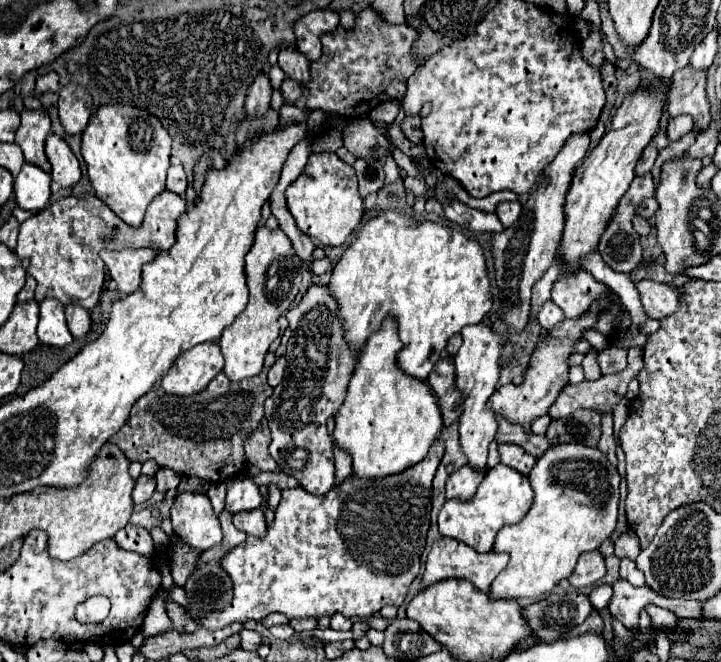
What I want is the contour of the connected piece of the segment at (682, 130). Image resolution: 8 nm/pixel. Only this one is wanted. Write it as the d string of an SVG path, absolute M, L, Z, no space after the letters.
M677 116L667 126L667 134L671 140L679 140L683 134L687 134L691 130L693 130L693 118L691 116Z

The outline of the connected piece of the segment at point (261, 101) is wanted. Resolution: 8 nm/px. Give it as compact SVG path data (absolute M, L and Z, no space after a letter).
M265 72L257 74L251 88L247 90L247 98L245 98L245 110L249 116L261 116L267 112L269 108L269 100L271 100L271 84L269 84L269 76Z

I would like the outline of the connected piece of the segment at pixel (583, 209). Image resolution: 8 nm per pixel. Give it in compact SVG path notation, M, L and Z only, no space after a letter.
M657 80L653 88L635 88L625 94L623 104L617 108L609 132L599 140L591 154L581 162L573 174L573 182L565 204L565 230L559 246L559 256L565 262L565 272L579 270L579 258L597 250L599 238L605 232L619 200L629 190L635 176L635 164L643 148L653 140L659 130L661 110L669 94L669 80Z

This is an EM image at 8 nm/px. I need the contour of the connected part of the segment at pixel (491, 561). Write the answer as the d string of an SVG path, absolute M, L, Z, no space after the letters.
M441 536L439 540L435 540L431 552L429 552L429 562L427 562L427 568L425 568L425 574L423 574L423 588L425 586L431 586L439 580L445 580L445 578L469 578L479 590L483 592L489 592L491 590L491 582L497 578L497 574L507 566L509 562L509 556L507 552L485 552L485 554L479 554L475 550L471 550L467 544L459 542L459 540L453 540L453 538L445 538Z

